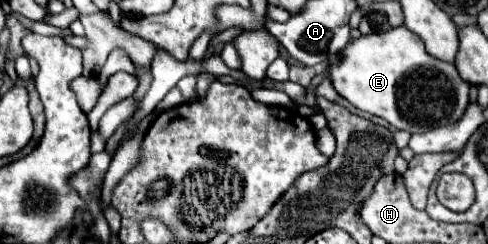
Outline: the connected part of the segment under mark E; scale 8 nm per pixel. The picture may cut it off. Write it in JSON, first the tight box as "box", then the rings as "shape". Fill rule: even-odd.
{"box":[329,27,469,133],"shape":[[[395,27],[351,41],[331,65],[329,79],[337,93],[353,107],[409,133],[425,133],[457,123],[469,105],[469,85],[463,83],[457,69],[429,55],[419,35],[407,27]]]}

